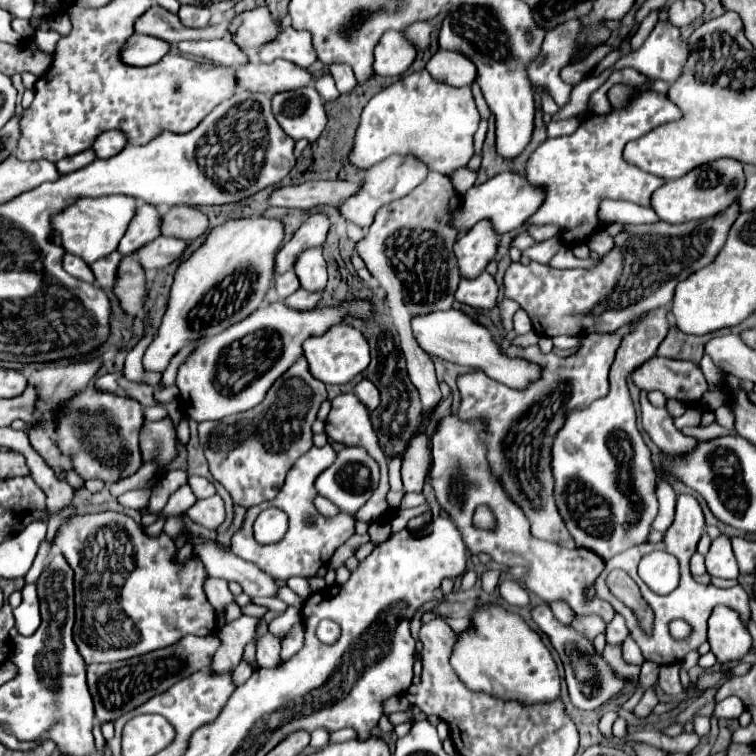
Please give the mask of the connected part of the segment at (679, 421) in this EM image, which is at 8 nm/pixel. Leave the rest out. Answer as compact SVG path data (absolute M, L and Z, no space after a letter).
M686 410L680 418L674 418L674 426L676 428L684 428L684 426L696 426L700 420L700 410Z

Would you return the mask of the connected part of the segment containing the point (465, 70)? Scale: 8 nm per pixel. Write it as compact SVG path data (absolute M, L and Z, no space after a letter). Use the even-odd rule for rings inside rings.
M438 50L426 64L426 70L438 82L446 82L456 88L472 86L478 78L478 70L476 70L474 62L470 58L466 58L464 54L450 52L450 50Z

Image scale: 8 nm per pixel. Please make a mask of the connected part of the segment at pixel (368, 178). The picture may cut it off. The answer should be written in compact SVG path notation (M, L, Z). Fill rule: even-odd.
M388 158L386 162L380 162L378 166L372 166L370 170L366 170L366 174L360 182L362 184L360 190L354 196L346 198L338 206L338 210L348 222L354 222L362 230L368 230L368 226L372 224L374 214L380 206L384 206L386 202L392 202L396 198L402 198L402 194L412 192L420 182L424 182L426 174L428 174L426 166L422 166L422 162L414 162L414 158Z

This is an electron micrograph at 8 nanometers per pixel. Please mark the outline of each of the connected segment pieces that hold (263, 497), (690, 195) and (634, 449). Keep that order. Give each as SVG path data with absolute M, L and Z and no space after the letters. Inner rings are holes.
M300 356L254 410L198 424L198 438L210 472L230 492L234 504L250 508L272 500L282 490L288 470L312 448L312 422L324 400L324 384L308 372L306 358Z
M720 158L702 166L696 166L690 170L686 176L678 180L668 180L664 182L650 198L652 210L658 214L660 220L664 222L688 222L688 220L700 220L700 218L710 218L714 214L720 214L730 206L736 196L744 188L744 170L742 162L732 160L732 158Z
M660 306L640 314L632 320L632 330L622 338L614 364L610 368L610 392L608 396L596 400L586 410L576 410L566 418L566 426L558 432L554 440L554 478L556 478L556 502L558 510L576 540L576 546L588 548L596 552L600 558L608 560L618 552L624 552L632 546L644 544L648 540L652 522L658 514L658 500L656 500L656 480L658 474L650 460L650 450L644 444L638 428L636 428L636 414L628 394L626 380L628 376L646 360L656 354L658 344L664 340L668 332L668 306ZM632 504L638 504L638 510L632 510Z

